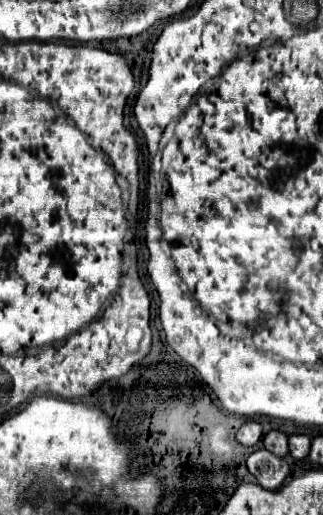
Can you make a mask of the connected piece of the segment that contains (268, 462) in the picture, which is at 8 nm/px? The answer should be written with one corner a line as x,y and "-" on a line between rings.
266,448
252,452
246,460
246,466
250,474
258,480
258,484
266,490
278,490
288,474
288,464
282,458
276,458

